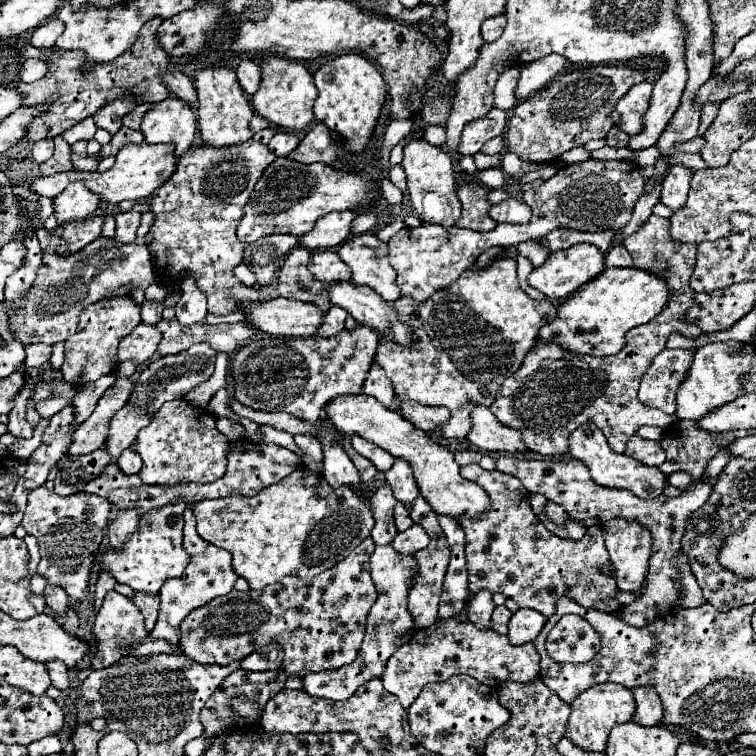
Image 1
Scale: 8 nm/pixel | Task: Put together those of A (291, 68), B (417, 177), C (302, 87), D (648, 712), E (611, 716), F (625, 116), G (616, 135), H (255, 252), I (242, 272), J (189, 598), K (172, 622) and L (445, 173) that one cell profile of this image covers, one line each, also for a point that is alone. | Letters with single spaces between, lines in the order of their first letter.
A C
B L
D
E
F
G
H
I
J K

